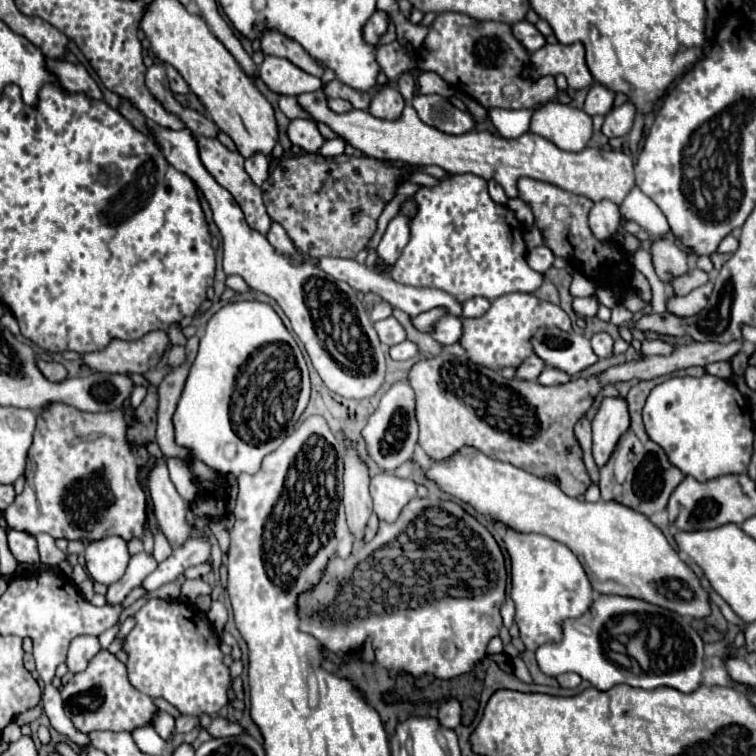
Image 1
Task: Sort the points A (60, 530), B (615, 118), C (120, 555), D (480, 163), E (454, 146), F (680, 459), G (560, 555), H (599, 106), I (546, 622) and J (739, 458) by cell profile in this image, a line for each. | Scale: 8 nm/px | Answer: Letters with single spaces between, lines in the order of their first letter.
A
B
C
D E
F J
G I
H

